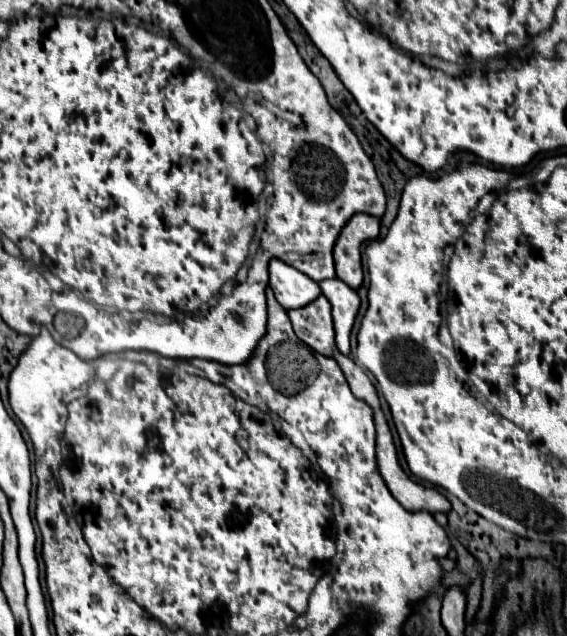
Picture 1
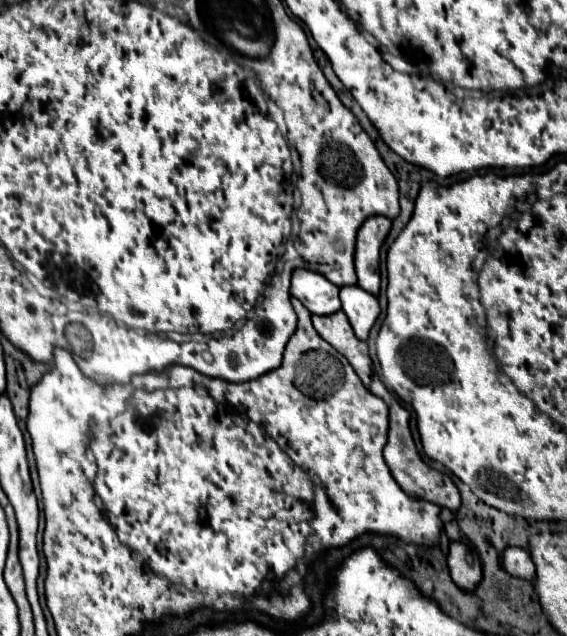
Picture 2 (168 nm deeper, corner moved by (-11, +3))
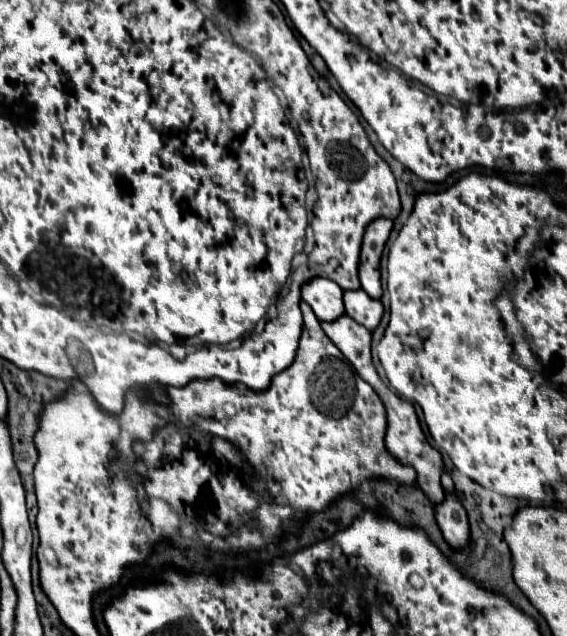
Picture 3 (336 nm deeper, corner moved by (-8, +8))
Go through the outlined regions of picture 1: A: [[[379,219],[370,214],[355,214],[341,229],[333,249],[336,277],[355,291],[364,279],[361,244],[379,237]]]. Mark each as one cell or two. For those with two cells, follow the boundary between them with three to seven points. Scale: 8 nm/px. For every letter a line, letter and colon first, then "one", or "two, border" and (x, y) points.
A: one

